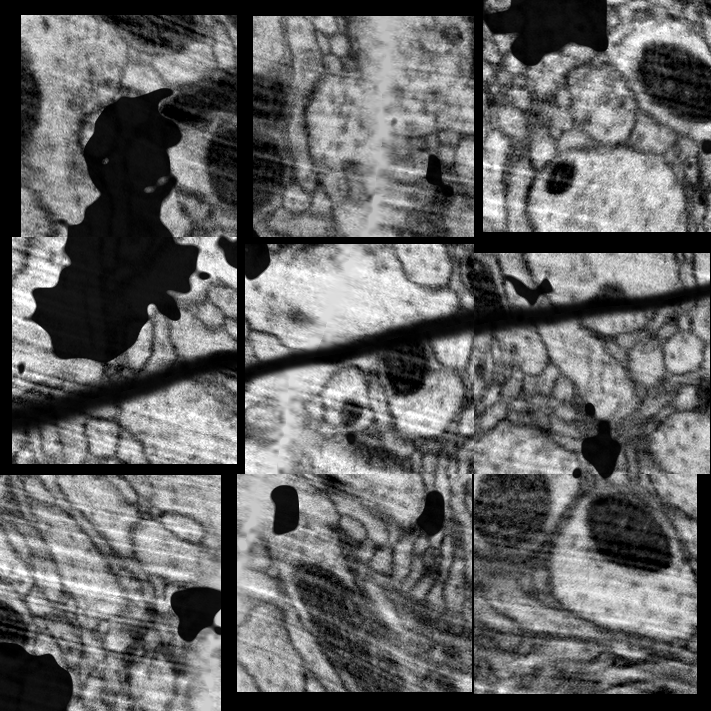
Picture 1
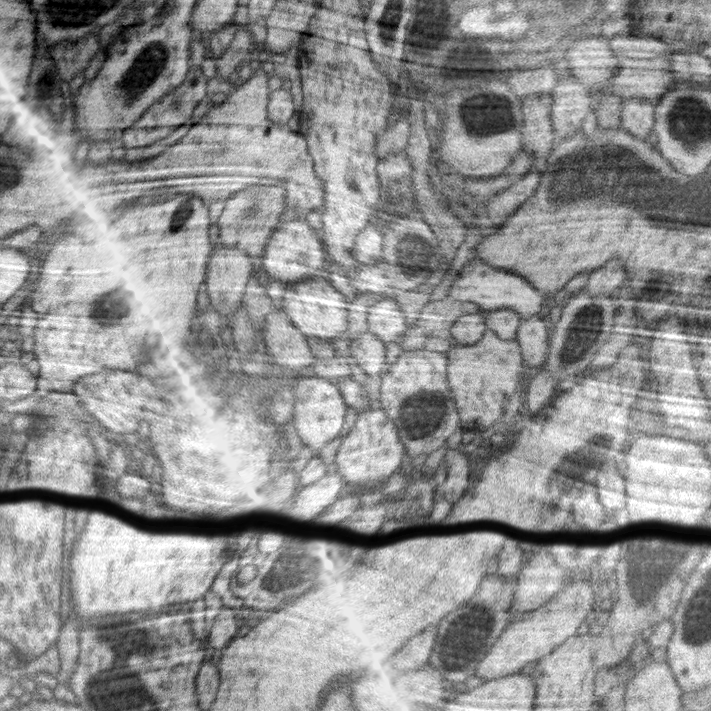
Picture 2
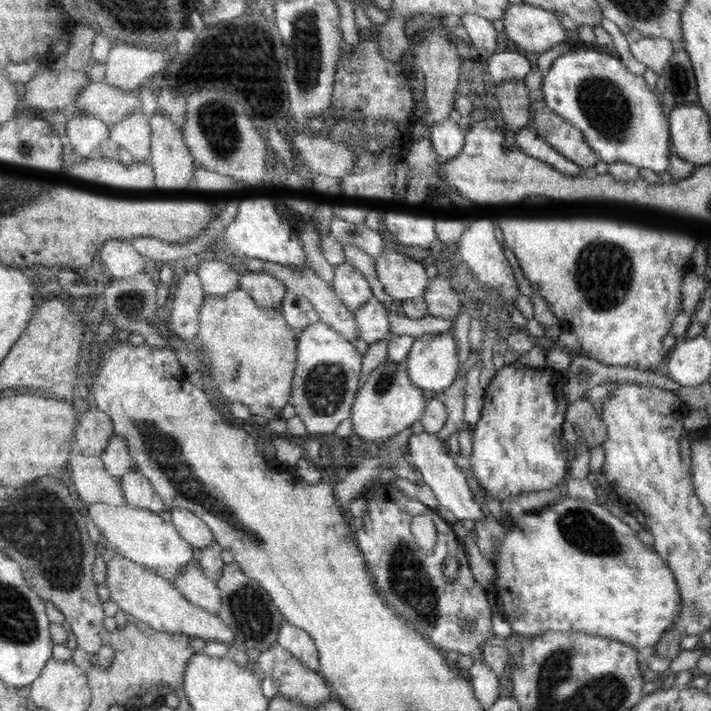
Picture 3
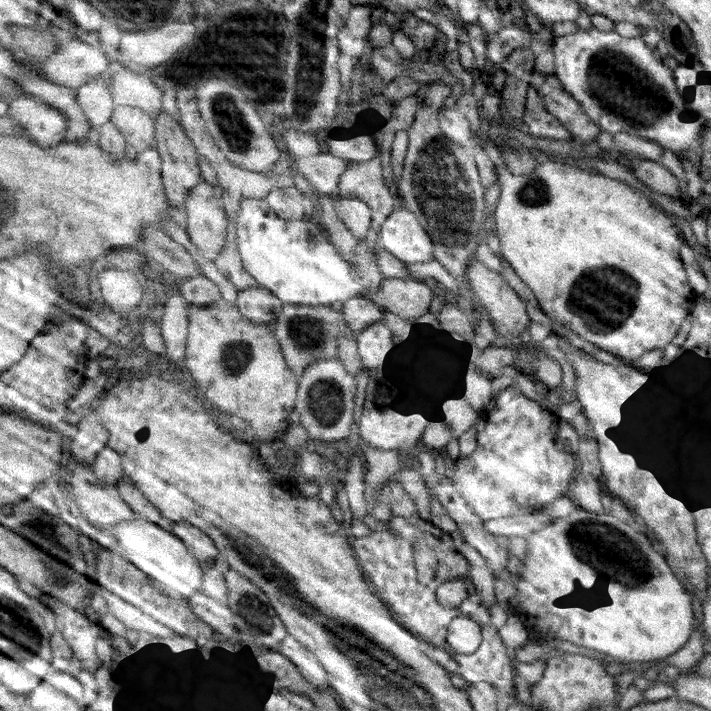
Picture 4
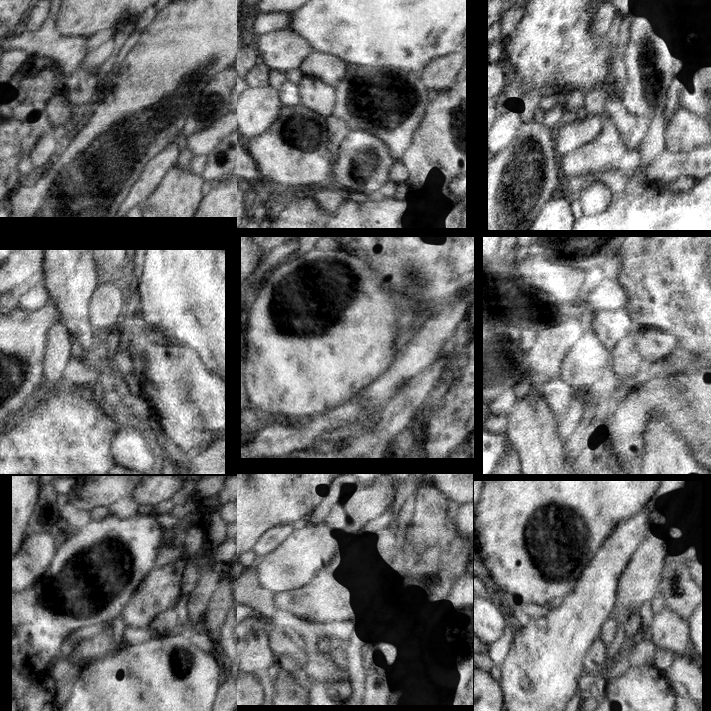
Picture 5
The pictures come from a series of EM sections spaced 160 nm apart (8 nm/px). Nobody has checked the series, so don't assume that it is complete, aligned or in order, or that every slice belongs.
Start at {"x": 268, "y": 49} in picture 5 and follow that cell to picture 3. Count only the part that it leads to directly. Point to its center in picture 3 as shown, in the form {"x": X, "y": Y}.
{"x": 402, "y": 277}

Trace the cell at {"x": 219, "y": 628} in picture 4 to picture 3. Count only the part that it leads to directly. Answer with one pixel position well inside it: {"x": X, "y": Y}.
{"x": 197, "y": 588}

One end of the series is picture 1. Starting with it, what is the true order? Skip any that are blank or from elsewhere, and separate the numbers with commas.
1, 5, 4, 3, 2

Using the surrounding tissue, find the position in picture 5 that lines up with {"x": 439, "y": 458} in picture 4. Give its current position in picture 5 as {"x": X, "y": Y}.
{"x": 248, "y": 194}

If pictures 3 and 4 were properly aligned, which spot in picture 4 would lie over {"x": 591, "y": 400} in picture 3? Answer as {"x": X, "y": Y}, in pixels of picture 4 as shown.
{"x": 590, "y": 412}

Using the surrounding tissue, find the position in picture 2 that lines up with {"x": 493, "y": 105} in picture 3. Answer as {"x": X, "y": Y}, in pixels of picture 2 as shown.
{"x": 239, "y": 77}

